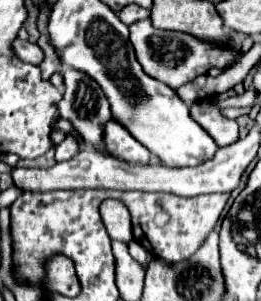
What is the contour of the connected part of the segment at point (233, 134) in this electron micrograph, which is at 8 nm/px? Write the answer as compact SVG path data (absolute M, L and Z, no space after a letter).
M209 96L205 100L191 104L191 118L215 140L217 146L229 146L239 140L239 130L235 120L227 120L219 106L215 96Z

